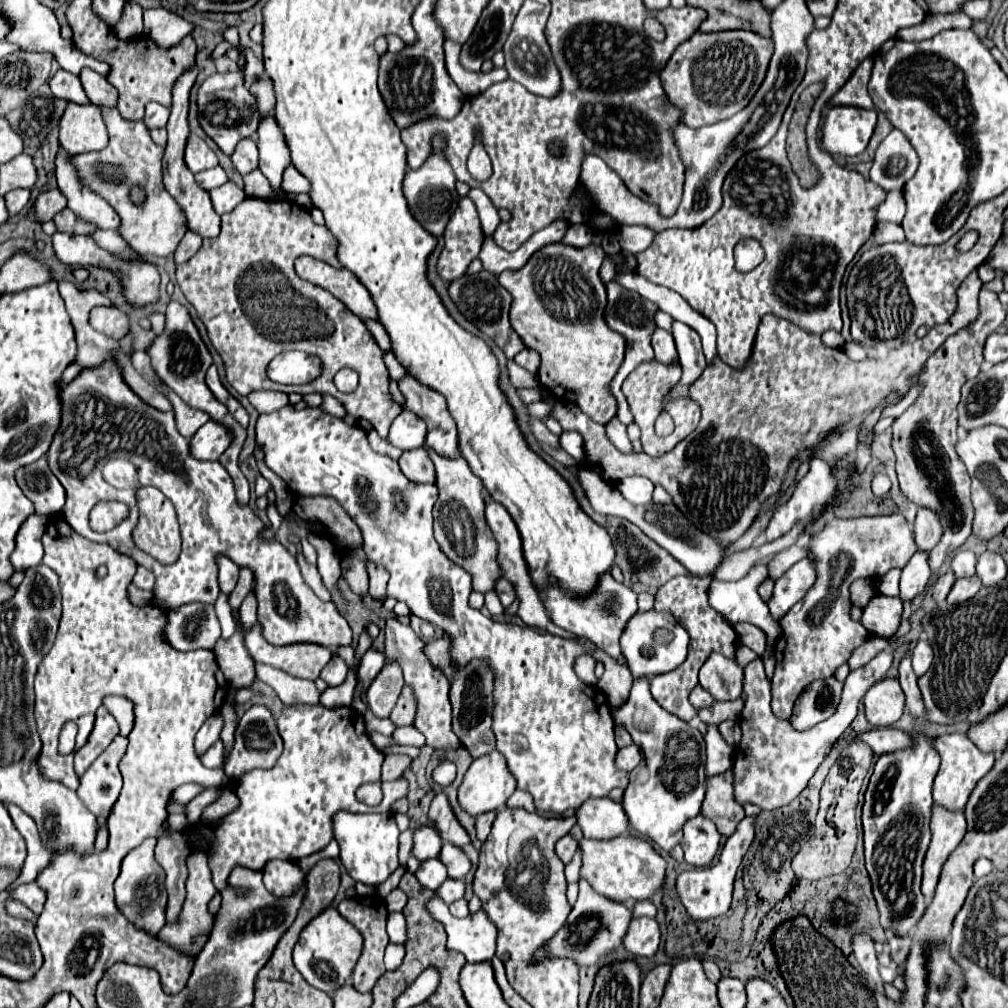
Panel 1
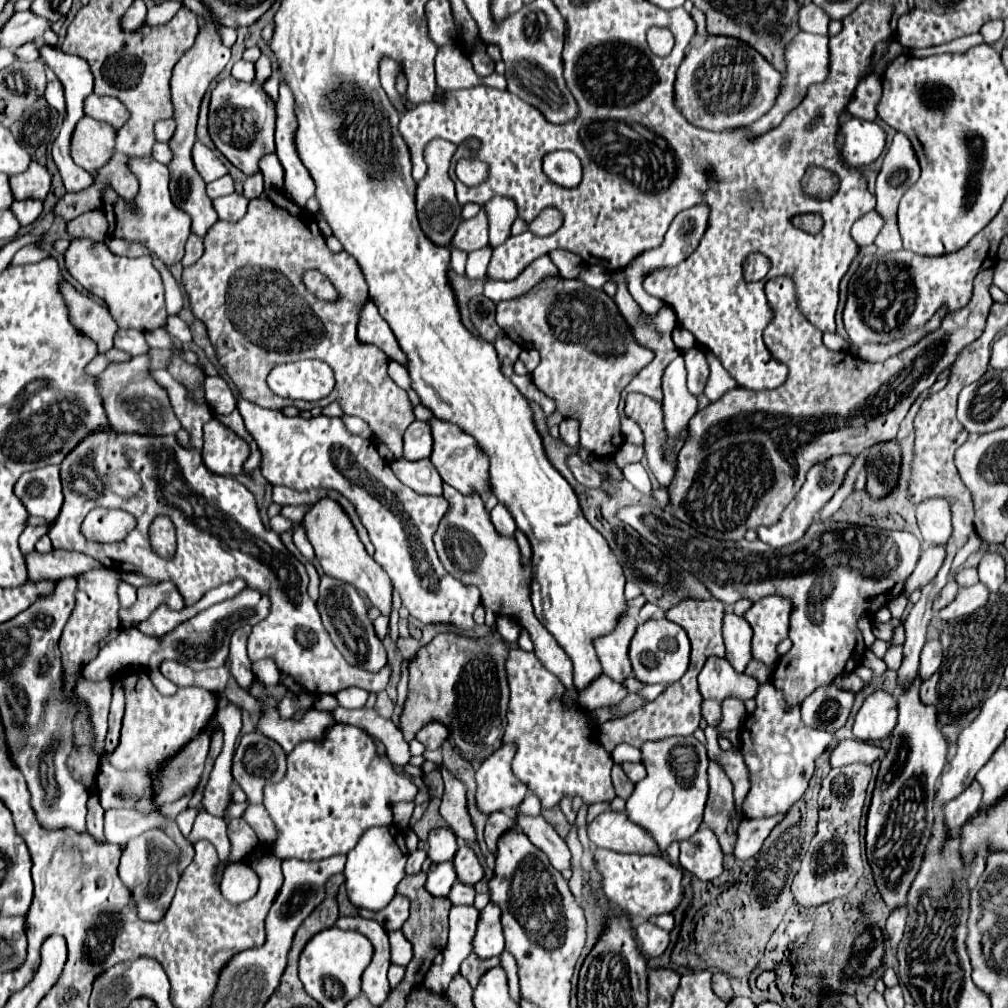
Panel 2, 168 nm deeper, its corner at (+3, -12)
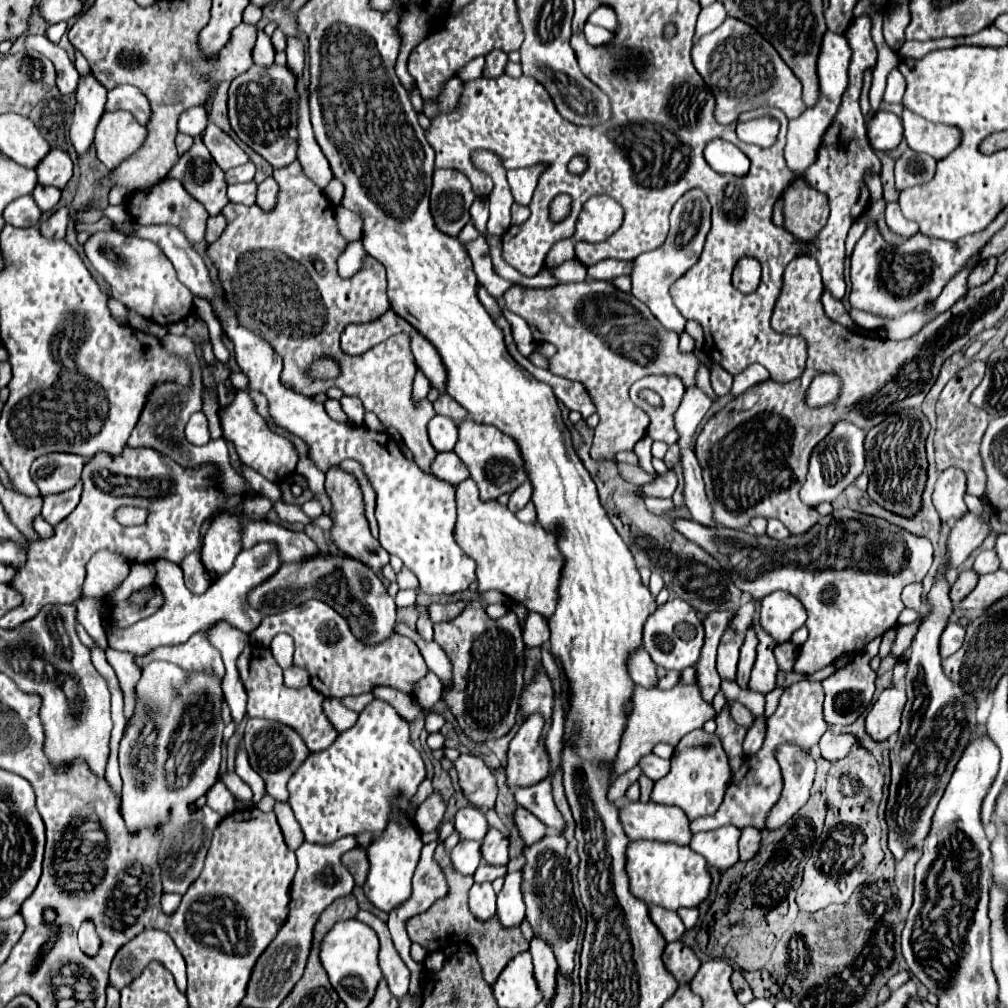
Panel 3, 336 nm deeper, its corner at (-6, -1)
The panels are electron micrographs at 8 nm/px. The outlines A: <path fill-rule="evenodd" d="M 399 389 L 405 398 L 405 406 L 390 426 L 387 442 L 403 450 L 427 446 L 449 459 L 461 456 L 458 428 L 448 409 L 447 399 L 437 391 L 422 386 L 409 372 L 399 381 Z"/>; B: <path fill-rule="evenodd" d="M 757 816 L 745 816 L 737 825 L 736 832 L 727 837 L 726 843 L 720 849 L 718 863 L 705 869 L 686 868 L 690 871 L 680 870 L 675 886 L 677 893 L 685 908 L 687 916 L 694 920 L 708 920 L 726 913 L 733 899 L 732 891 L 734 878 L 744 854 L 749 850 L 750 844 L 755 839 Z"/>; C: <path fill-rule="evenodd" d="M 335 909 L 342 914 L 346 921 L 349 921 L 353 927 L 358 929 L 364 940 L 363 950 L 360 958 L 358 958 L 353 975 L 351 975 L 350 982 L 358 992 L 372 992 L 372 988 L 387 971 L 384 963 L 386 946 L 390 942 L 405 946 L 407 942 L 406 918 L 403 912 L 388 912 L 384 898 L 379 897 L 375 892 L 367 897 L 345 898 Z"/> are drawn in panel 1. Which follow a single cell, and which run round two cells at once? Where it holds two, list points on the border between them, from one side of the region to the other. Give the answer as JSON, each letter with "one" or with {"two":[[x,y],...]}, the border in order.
{"A":{"two":[[404,407],[415,412],[424,421],[426,426],[425,445]]},"B":"one","C":{"two":[[389,912],[386,918],[386,931],[390,941]]}}

